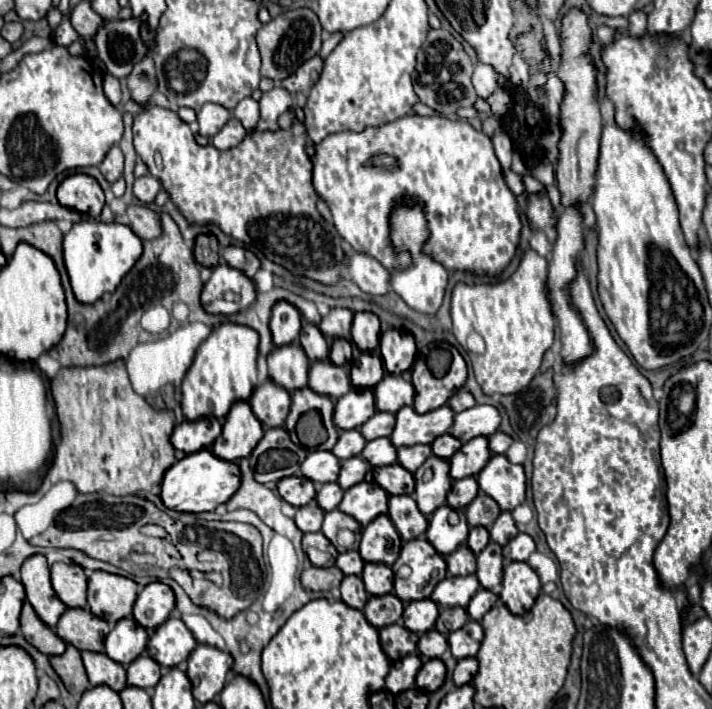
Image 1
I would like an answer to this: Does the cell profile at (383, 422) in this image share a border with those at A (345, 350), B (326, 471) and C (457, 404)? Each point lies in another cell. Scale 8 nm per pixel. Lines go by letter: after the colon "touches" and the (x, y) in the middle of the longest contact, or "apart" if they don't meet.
A: apart
B: apart
C: apart

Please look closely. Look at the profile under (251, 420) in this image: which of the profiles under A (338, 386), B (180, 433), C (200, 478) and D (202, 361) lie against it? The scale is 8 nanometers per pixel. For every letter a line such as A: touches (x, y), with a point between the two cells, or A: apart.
A: apart
B: touches (219, 434)
C: touches (221, 458)
D: touches (231, 405)

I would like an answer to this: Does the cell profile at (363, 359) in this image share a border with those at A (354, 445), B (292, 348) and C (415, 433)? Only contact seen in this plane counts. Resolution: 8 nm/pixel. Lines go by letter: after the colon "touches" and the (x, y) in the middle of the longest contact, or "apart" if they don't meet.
A: apart
B: apart
C: apart

